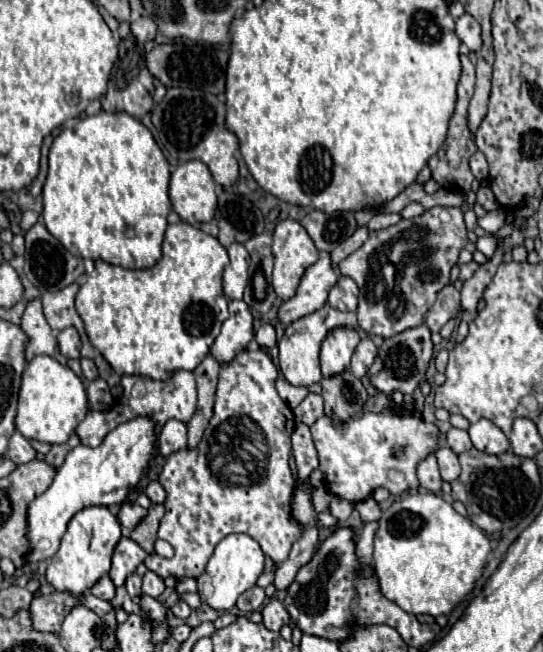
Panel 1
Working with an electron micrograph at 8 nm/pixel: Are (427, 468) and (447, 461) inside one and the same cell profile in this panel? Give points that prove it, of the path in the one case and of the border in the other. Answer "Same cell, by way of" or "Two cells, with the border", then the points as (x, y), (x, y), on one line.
Two cells, with the border (435, 452), (438, 467), (440, 470), (440, 475), (442, 476), (443, 481)

